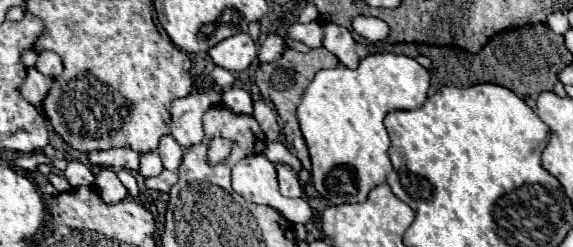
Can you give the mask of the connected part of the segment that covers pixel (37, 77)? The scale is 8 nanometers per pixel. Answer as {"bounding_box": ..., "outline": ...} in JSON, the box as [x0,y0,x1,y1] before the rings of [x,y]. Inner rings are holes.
{"bounding_box":[20,69,52,117],"outline":[[[30,69],[30,71],[28,71],[28,77],[26,77],[24,85],[20,87],[22,97],[24,97],[28,103],[32,103],[42,117],[44,117],[42,101],[44,101],[44,97],[48,95],[50,87],[52,87],[52,79],[48,79],[46,75],[38,73],[36,69]]]}

